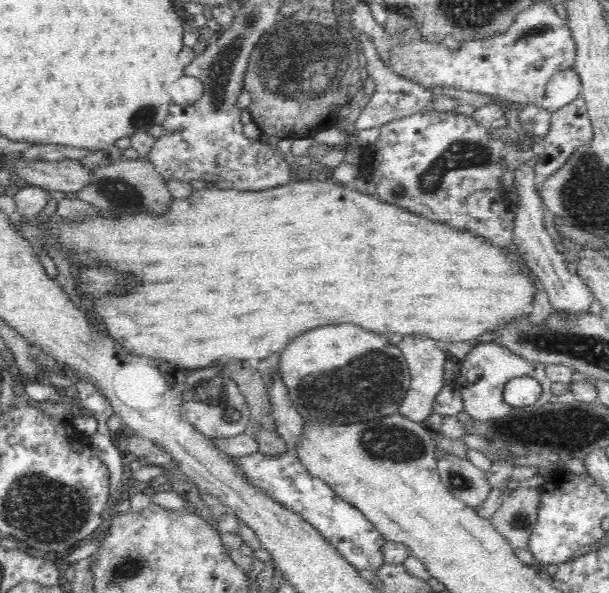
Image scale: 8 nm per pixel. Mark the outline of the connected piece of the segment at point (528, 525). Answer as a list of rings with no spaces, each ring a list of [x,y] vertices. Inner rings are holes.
[[[518,487],[491,516],[493,527],[507,539],[515,553],[528,549],[537,518],[539,488]]]

